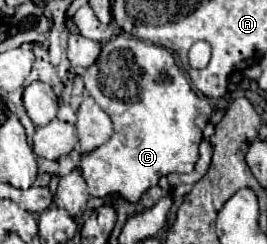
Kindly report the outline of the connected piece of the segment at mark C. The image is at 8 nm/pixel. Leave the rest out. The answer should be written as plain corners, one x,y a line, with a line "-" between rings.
116,36
102,46
98,60
86,70
84,86
88,94
100,104
114,124
114,136
104,146
80,156
82,176
94,198
120,196
126,202
138,202
150,186
156,186
160,176
170,172
192,172
198,160
198,144
202,142
202,130
210,122
212,106
206,96
198,96
188,76
178,68
174,54
162,46
134,36

